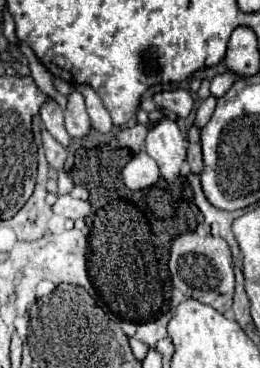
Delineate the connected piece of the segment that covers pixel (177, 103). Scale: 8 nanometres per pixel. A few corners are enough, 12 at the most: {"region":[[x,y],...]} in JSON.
{"region":[[184,89],[154,95],[160,109],[188,117],[194,105]]}

